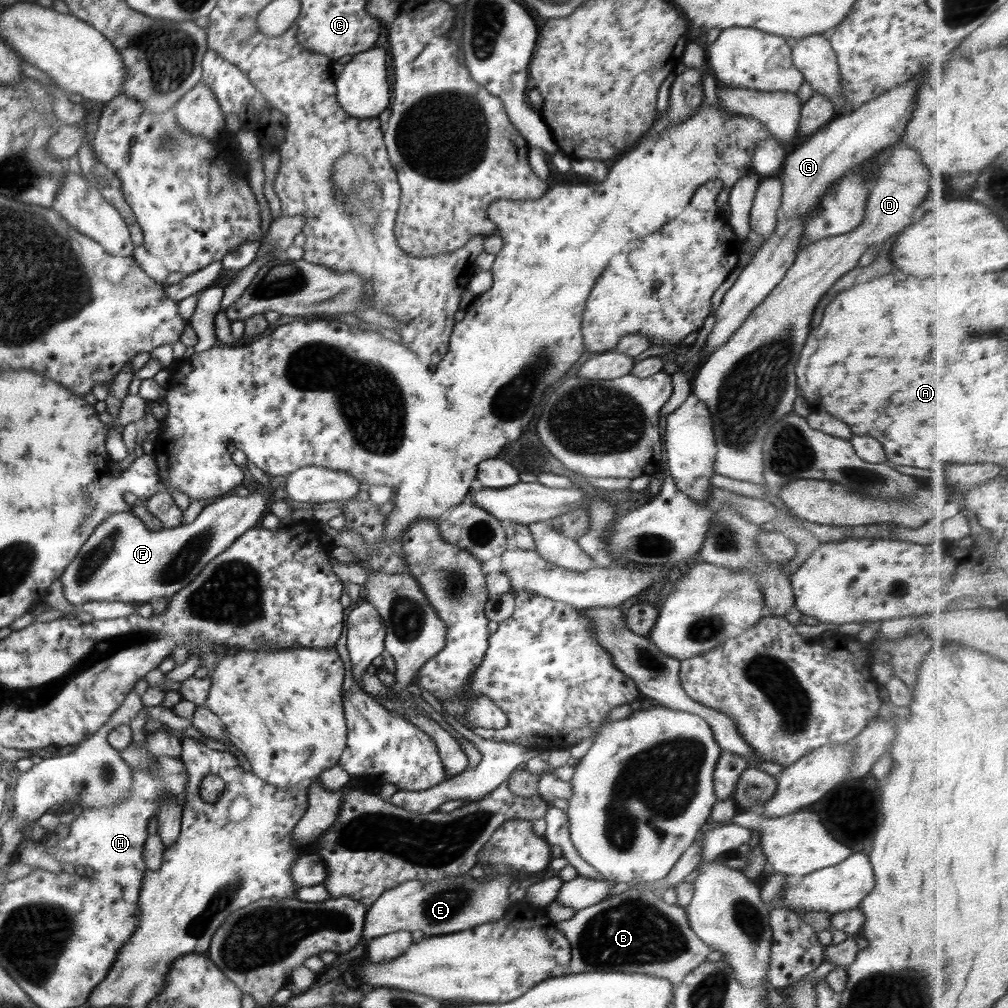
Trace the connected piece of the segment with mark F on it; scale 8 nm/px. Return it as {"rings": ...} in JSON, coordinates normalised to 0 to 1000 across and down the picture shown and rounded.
{"rings":[[[256,487],[246,492],[224,490],[210,500],[204,501],[192,518],[159,527],[149,527],[130,507],[114,508],[93,525],[73,556],[63,564],[59,573],[63,581],[63,590],[69,599],[75,601],[91,595],[131,599],[143,597],[146,600],[152,593],[169,594],[172,589],[187,581],[211,554],[222,548],[247,524],[252,523],[254,518],[262,512],[265,498],[262,491]]]}

